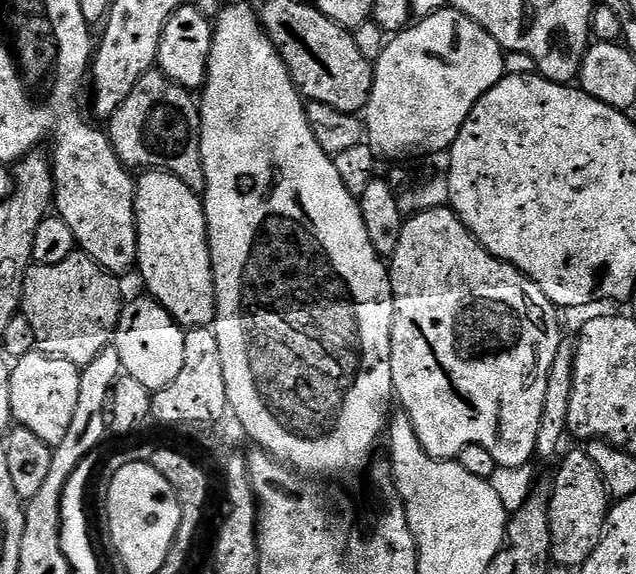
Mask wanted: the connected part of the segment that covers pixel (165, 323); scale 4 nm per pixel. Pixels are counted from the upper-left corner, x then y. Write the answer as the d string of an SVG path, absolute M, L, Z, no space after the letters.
M148 295L122 304L121 317L113 331L112 348L116 349L124 376L143 383L151 391L167 388L183 368L184 337L186 330L158 301Z

